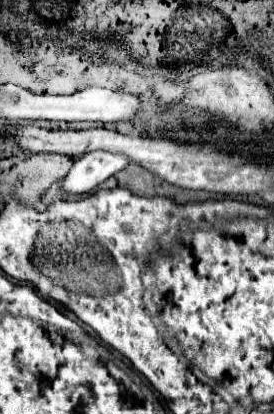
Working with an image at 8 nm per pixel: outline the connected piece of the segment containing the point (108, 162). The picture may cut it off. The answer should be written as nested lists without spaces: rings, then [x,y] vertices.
[[[91,151],[75,161],[69,175],[63,179],[67,193],[91,193],[117,171],[125,169],[129,159],[121,153]]]

